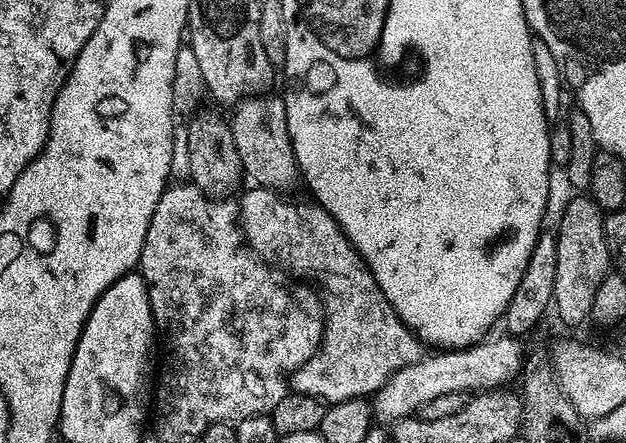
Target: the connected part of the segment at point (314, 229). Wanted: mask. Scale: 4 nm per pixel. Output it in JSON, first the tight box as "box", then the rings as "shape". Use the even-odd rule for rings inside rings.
{"box":[237,186,424,405],"shape":[[[250,186],[237,206],[244,239],[255,252],[266,258],[274,256],[273,263],[283,273],[311,276],[322,287],[322,344],[311,360],[292,373],[293,391],[315,396],[327,405],[353,396],[373,397],[392,374],[422,359],[424,345],[392,310],[384,290],[338,223],[317,202],[301,208],[282,196],[272,188]]]}

